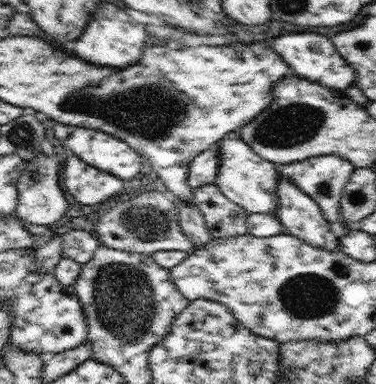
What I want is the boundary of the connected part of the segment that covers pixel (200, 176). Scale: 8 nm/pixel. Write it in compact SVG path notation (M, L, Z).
M214 144L192 160L189 167L188 182L194 188L215 184L220 168L220 144Z

